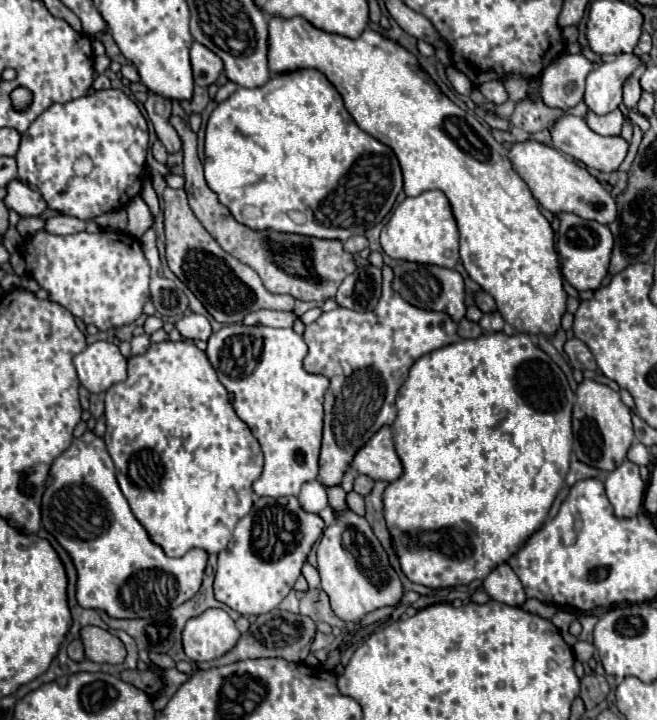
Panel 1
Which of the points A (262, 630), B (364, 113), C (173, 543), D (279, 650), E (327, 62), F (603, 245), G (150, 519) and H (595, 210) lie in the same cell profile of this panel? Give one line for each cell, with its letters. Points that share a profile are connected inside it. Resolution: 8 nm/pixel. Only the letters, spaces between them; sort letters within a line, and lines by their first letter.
A D
B E
C G
F
H

